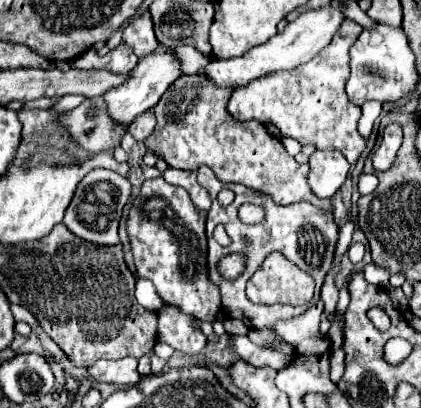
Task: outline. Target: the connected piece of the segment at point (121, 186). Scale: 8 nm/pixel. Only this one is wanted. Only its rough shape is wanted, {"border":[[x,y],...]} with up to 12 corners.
{"border":[[92,169],[64,225],[80,239],[120,243],[128,177]]}

